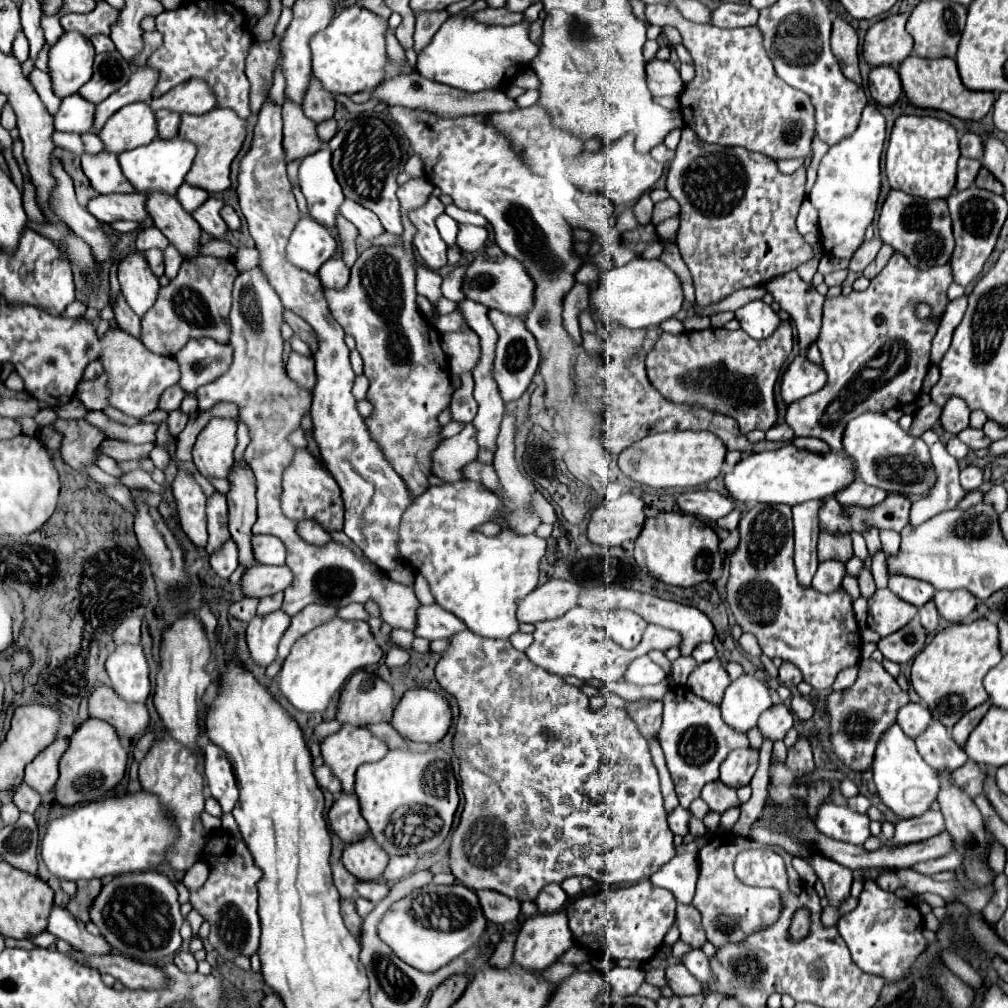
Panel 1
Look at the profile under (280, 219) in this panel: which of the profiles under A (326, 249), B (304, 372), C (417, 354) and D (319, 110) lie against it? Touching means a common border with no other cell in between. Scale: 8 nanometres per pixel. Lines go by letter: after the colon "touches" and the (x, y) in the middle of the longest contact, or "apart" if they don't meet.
A: touches (288, 258)
B: touches (315, 373)
C: touches (387, 459)
D: apart

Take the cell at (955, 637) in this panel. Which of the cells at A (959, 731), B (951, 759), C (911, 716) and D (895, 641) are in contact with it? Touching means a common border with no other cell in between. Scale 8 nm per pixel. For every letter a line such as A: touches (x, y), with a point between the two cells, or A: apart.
A: touches (968, 711)
B: touches (941, 723)
C: touches (927, 708)
D: touches (922, 650)

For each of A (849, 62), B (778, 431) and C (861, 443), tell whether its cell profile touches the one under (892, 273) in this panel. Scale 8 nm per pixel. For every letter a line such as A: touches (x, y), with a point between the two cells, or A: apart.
A: apart
B: touches (790, 427)
C: touches (853, 419)

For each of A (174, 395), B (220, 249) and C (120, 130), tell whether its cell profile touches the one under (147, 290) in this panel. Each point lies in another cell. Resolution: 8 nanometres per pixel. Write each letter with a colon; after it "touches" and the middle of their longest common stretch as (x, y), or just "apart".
A: apart
B: apart
C: apart

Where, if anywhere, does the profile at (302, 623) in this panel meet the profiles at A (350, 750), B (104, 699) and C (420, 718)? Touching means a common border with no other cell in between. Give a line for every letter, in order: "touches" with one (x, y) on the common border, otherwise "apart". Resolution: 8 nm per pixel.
A: apart
B: apart
C: apart

